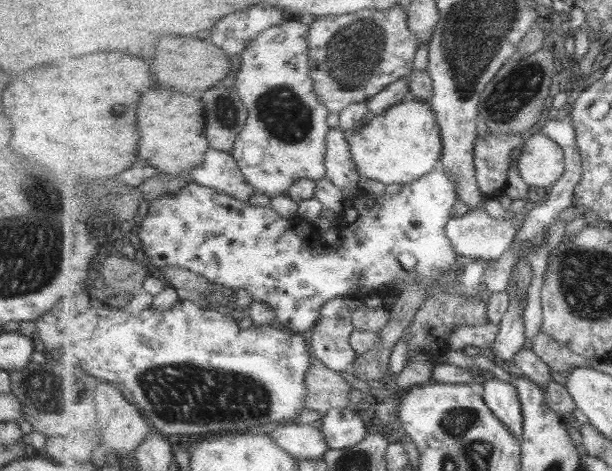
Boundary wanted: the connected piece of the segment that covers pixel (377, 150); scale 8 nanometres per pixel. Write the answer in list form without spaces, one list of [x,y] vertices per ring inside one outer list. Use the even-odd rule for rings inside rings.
[[[411,97],[382,114],[372,116],[369,118],[369,123],[360,130],[354,132],[352,130],[350,132],[345,131],[345,135],[359,174],[366,179],[377,180],[384,185],[400,184],[405,186],[425,177],[426,174],[440,167],[440,160],[445,150],[438,115],[434,113],[431,102],[426,103],[426,100]]]

